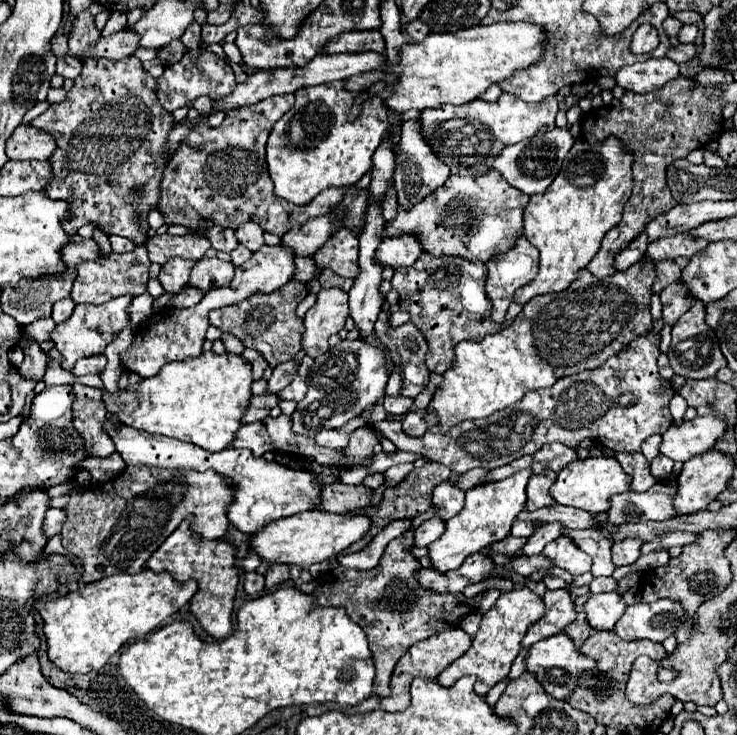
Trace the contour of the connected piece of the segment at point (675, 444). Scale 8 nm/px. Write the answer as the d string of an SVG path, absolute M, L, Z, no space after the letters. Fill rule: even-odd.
M695 417L681 425L671 425L661 435L659 453L673 461L687 461L713 447L713 441L721 437L721 421L717 417Z

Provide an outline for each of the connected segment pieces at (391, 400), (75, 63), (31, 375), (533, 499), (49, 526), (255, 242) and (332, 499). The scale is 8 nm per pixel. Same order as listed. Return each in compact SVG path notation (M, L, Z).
M385 397L383 399L383 407L385 407L385 411L389 411L389 413L393 413L393 415L405 415L409 409L411 409L411 405L413 405L413 399L409 399L409 397Z
M65 55L65 57L57 59L57 75L61 75L61 77L75 79L81 73L81 69L83 69L83 61L79 57Z
M21 335L21 343L27 345L25 349L25 359L19 365L19 375L23 379L33 379L33 381L41 381L47 369L47 355L39 349L39 345L35 341L29 341L25 335Z
M547 471L543 475L533 475L529 479L529 485L527 485L527 505L525 505L529 511L553 505L553 497L551 497L549 489L555 483L555 479L557 479L555 471Z
M49 509L45 515L45 521L43 521L43 535L47 535L47 537L57 535L63 527L63 521L65 521L63 509Z
M243 223L241 227L237 227L235 237L237 237L237 241L241 245L245 245L253 253L265 245L265 241L263 241L263 229L257 223Z
M331 483L331 485L323 485L321 497L317 501L317 509L327 513L347 513L353 509L367 507L369 499L371 499L371 491L361 485Z

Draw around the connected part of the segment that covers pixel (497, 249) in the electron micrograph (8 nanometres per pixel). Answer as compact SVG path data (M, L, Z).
M495 171L479 177L451 175L445 185L427 195L417 205L403 209L397 205L397 217L389 221L381 237L413 235L423 251L441 257L455 255L469 261L487 263L493 255L511 249L515 239L523 233L523 209L529 197L513 187Z

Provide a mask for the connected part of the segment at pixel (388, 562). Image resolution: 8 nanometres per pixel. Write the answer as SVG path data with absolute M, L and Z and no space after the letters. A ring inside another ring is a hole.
M405 531L403 535L399 535L387 545L381 557L381 563L375 569L357 571L357 569L343 569L339 565L337 569L331 569L329 573L315 577L307 585L297 585L301 593L313 595L319 607L341 607L357 625L365 629L369 639L371 659L377 671L375 675L377 697L389 695L389 679L391 679L393 667L413 643L431 637L437 631L437 625L445 629L459 625L463 615L475 611L481 599L481 595L467 599L461 593L439 595L439 593L429 593L425 589L419 589L417 569L421 565L407 551L411 545L413 545L413 531ZM429 629L433 629L433 633Z

